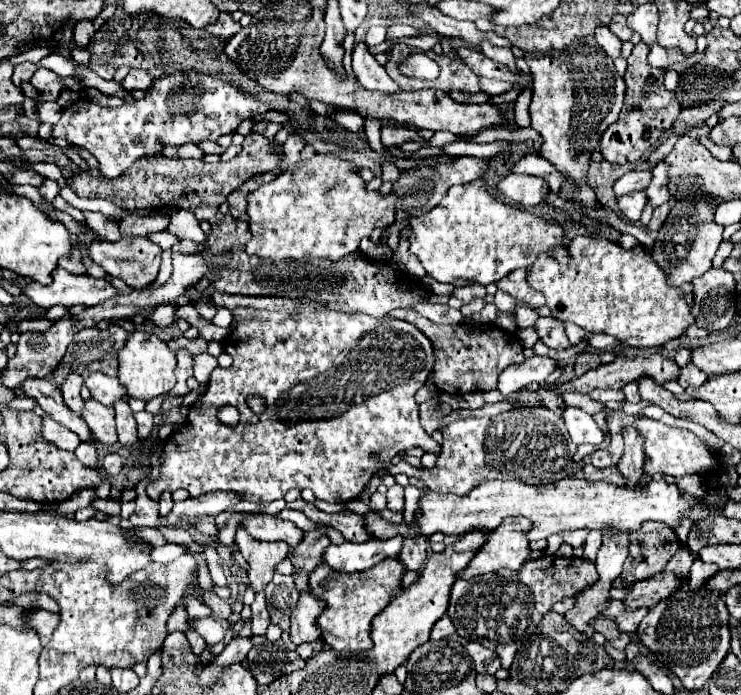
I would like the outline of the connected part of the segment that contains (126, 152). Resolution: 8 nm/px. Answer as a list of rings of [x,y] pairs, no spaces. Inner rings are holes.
[[[174,72],[162,80],[156,80],[146,98],[120,108],[106,108],[80,100],[64,110],[65,118],[74,116],[80,122],[66,128],[66,140],[86,148],[96,160],[102,176],[118,178],[140,156],[152,156],[162,150],[164,144],[186,144],[200,140],[216,140],[222,134],[230,134],[236,126],[254,116],[270,110],[270,104],[246,98],[226,82],[198,74],[198,72]]]

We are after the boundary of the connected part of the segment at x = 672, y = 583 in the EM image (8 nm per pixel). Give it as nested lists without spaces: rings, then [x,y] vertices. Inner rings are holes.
[[[662,572],[652,578],[634,582],[628,588],[628,594],[622,600],[622,604],[626,606],[628,612],[634,612],[636,608],[652,608],[678,588],[680,588],[678,576],[674,576],[672,572]]]

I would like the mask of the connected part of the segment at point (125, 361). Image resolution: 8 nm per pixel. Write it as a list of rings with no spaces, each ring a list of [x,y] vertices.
[[[132,332],[128,334],[124,350],[118,352],[120,368],[118,368],[118,380],[128,390],[130,398],[138,398],[144,402],[150,402],[152,398],[168,392],[176,384],[176,356],[170,352],[166,342],[162,342],[156,334],[146,332]]]

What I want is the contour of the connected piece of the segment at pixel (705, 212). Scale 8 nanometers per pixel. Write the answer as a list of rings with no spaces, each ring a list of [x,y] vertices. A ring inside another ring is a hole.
[[[674,204],[666,222],[658,230],[658,238],[650,256],[666,272],[670,286],[680,286],[700,278],[712,268],[712,258],[722,242],[722,226],[714,224],[714,204]]]

